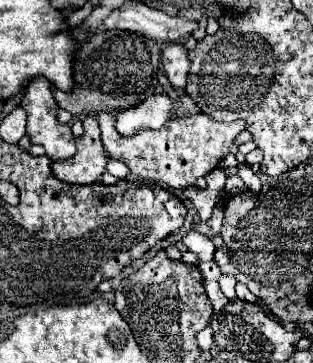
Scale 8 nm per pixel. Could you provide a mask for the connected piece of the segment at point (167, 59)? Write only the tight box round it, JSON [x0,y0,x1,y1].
[162,44,190,90]

